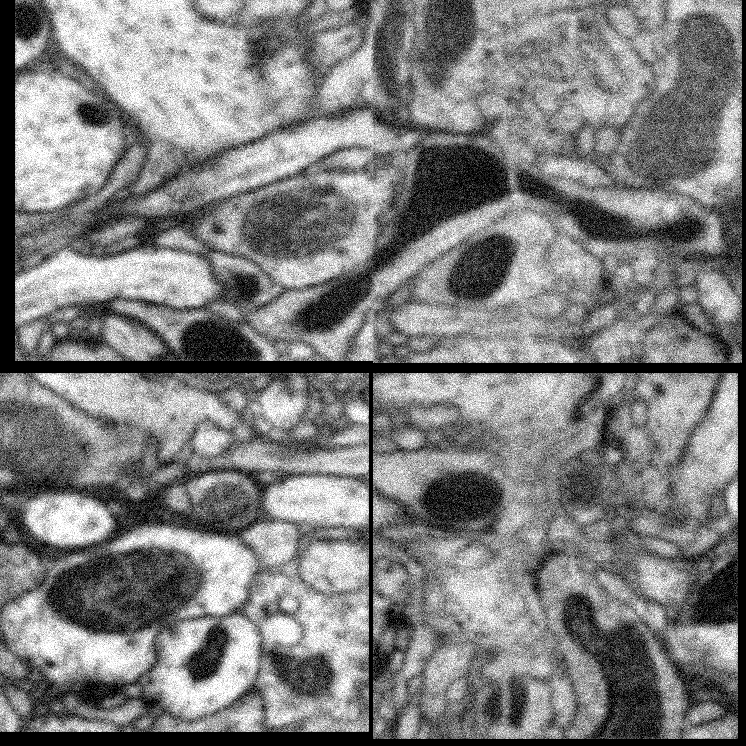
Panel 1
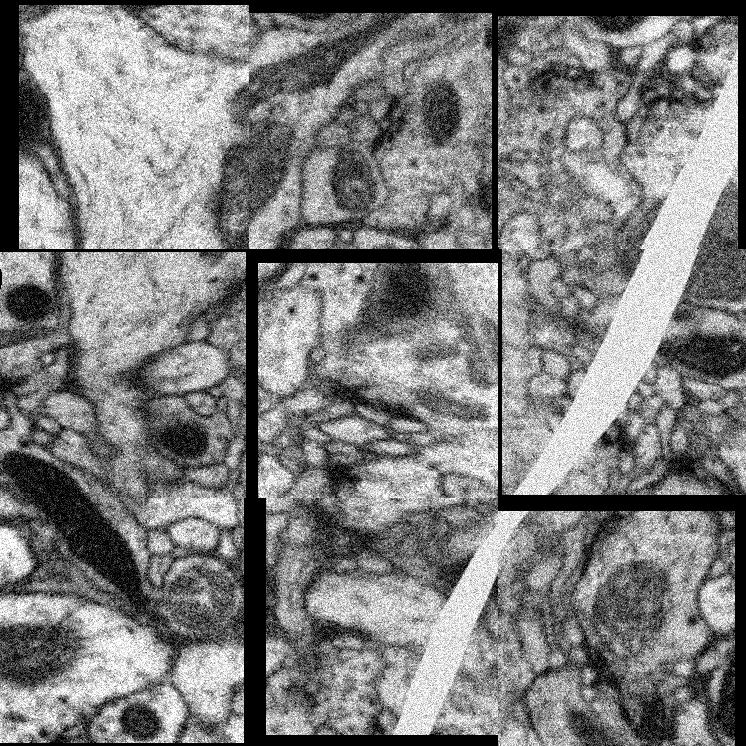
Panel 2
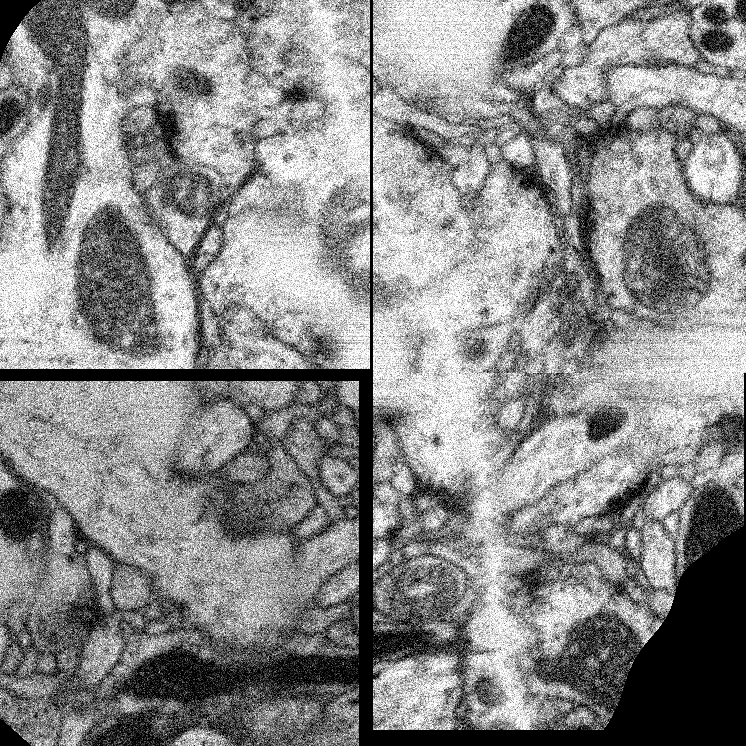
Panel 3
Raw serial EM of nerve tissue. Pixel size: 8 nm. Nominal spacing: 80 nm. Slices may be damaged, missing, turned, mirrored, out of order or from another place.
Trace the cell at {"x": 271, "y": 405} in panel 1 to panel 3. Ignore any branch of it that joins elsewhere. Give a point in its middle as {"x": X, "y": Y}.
{"x": 339, "y": 477}

